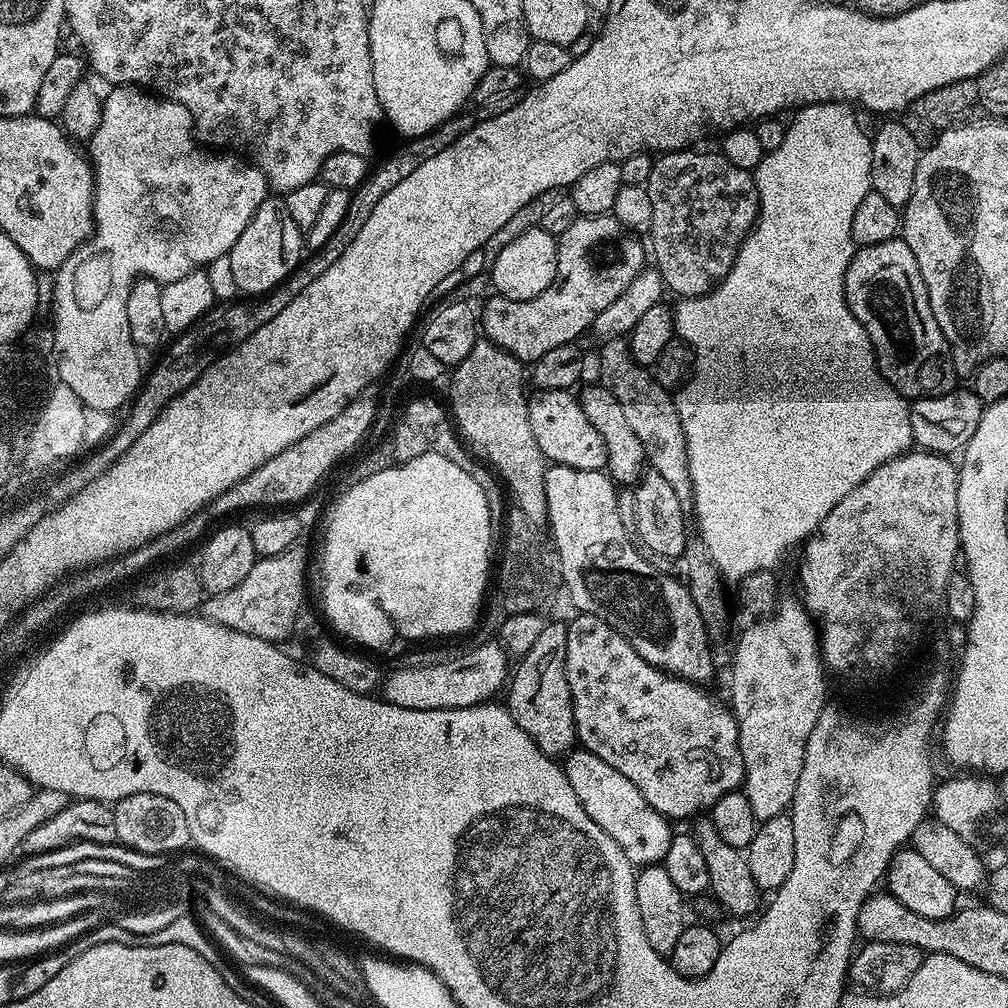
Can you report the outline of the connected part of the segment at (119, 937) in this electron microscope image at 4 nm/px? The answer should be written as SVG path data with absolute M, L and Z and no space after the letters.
M183 914L175 918L170 925L164 926L160 930L154 930L153 933L132 933L115 922L105 922L99 928L77 937L55 951L45 952L43 955L36 956L31 962L25 963L21 967L20 976L14 982L12 999L30 998L30 994L35 994L36 991L42 990L42 986L46 986L46 982L50 982L50 978L54 978L54 974L59 974L68 963L74 962L74 958L78 958L78 954L83 953L82 949L88 948L89 945L109 944L110 942L118 942L122 946L170 946L171 944L181 944L182 946L190 946L194 950L205 954L211 953L211 948L214 948L213 941L210 939L207 931L193 917L192 920L188 914Z

